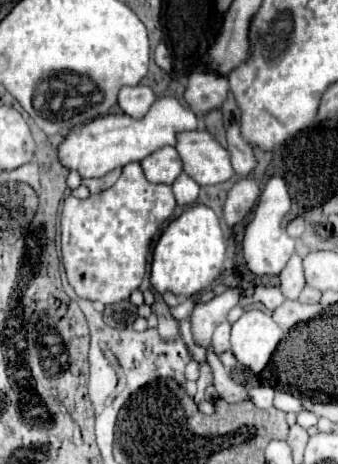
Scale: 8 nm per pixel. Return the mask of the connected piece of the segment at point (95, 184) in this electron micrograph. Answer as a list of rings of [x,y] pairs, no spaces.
[[[113,169],[111,173],[103,175],[103,177],[97,177],[97,179],[83,179],[81,183],[91,191],[91,193],[101,193],[105,189],[109,189],[117,179],[119,179],[119,173],[121,169]]]

